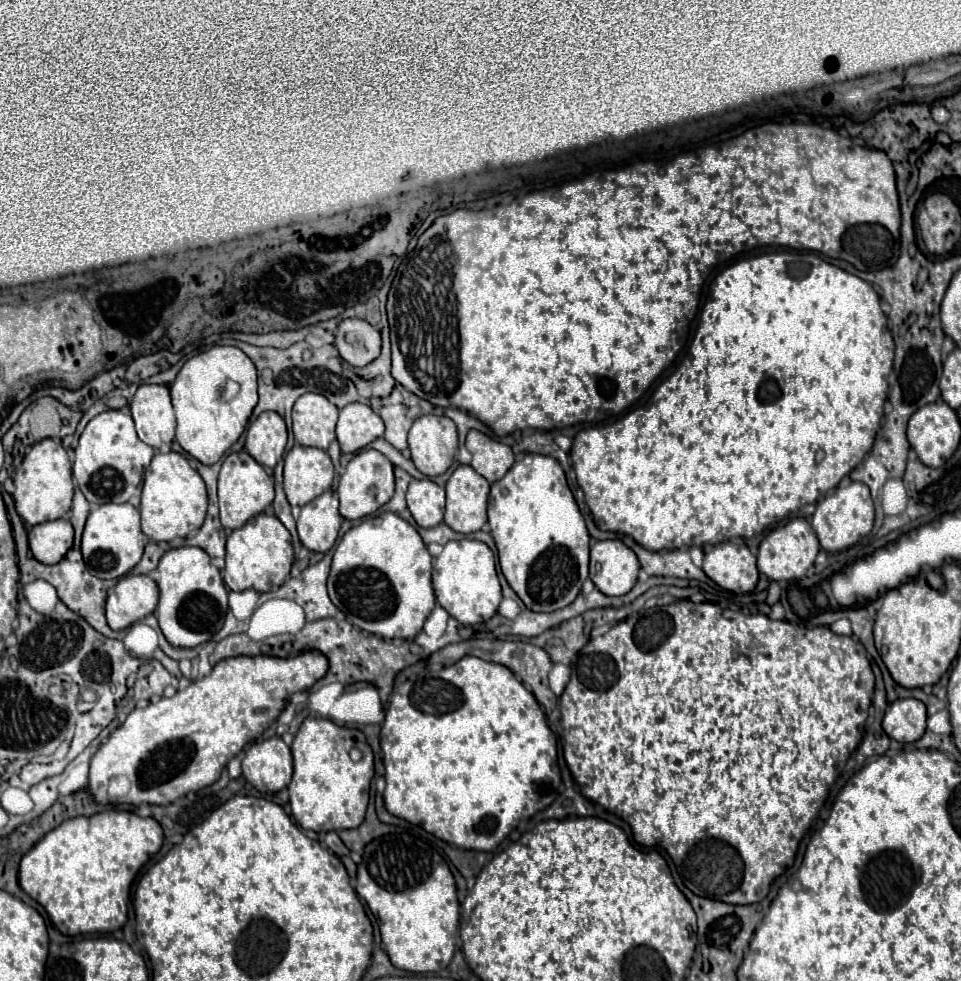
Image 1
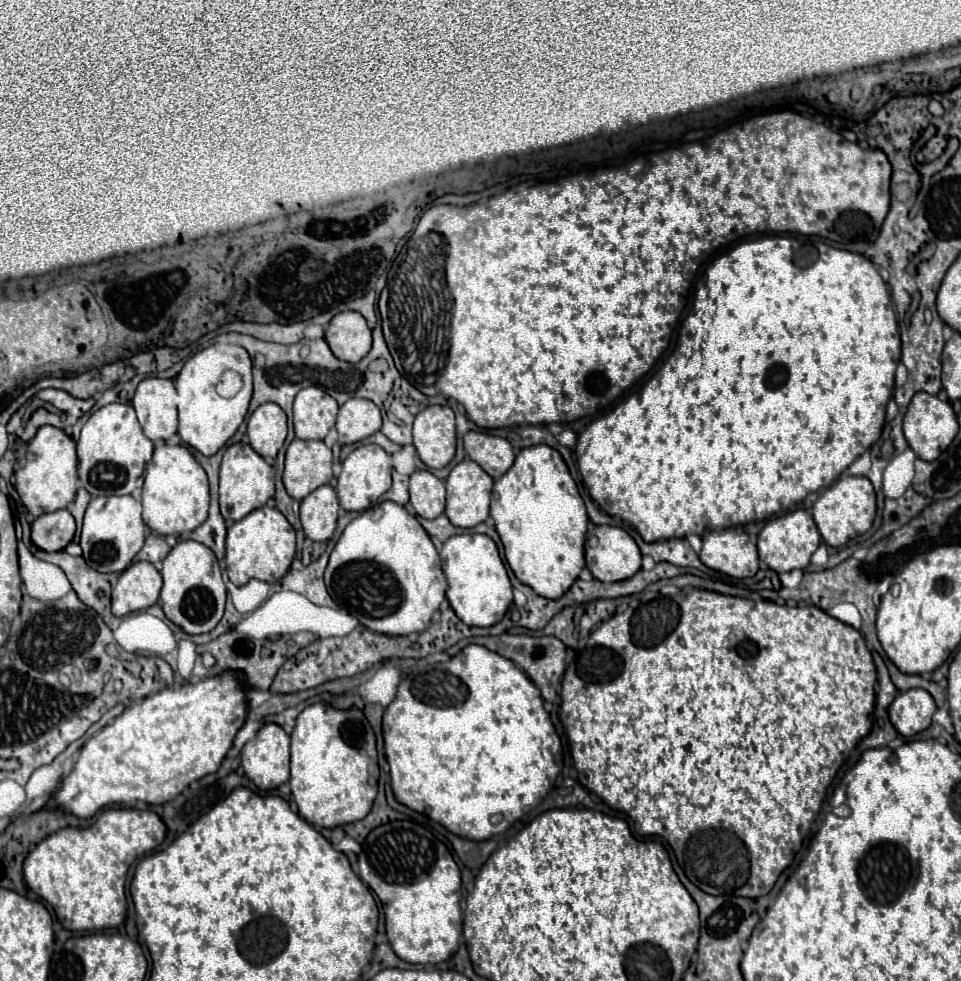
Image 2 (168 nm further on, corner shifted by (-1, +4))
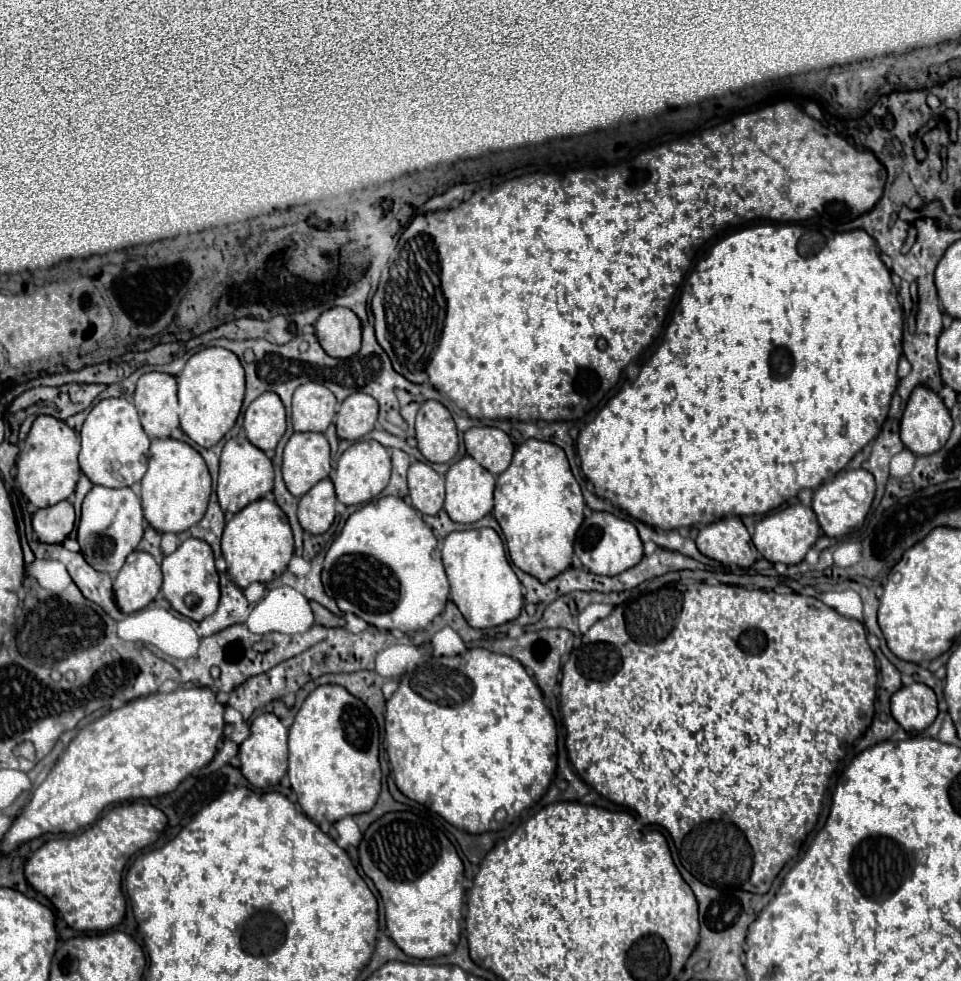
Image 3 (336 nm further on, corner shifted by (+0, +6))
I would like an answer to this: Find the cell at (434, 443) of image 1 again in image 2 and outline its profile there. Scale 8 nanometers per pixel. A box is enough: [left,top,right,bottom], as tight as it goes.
[414,406,456,468]

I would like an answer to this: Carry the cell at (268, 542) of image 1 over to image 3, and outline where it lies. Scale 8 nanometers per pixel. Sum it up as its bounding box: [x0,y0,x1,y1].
[221,498,293,590]

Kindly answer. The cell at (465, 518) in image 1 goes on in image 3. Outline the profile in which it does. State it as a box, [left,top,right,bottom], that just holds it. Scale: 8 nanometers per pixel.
[445,456,495,524]

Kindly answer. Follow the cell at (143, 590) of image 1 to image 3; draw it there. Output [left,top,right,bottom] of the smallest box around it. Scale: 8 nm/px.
[113,552,161,612]

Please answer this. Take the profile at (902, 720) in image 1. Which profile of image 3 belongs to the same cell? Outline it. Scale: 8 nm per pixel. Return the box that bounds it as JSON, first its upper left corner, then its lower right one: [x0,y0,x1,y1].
[891,682,937,732]

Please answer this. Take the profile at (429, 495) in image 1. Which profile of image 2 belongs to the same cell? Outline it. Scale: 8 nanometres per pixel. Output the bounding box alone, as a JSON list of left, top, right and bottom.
[410,470,446,518]

